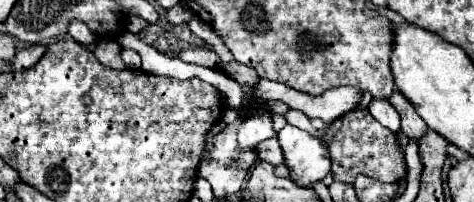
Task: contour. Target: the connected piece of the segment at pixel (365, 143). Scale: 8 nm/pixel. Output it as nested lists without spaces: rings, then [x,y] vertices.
[[[356,110],[346,112],[342,118],[332,122],[326,130],[326,144],[332,158],[334,180],[344,184],[354,184],[356,176],[364,174],[378,182],[402,182],[408,174],[408,166],[404,160],[404,152],[400,148],[398,134],[384,128],[368,112],[362,114],[364,116],[356,116]]]

